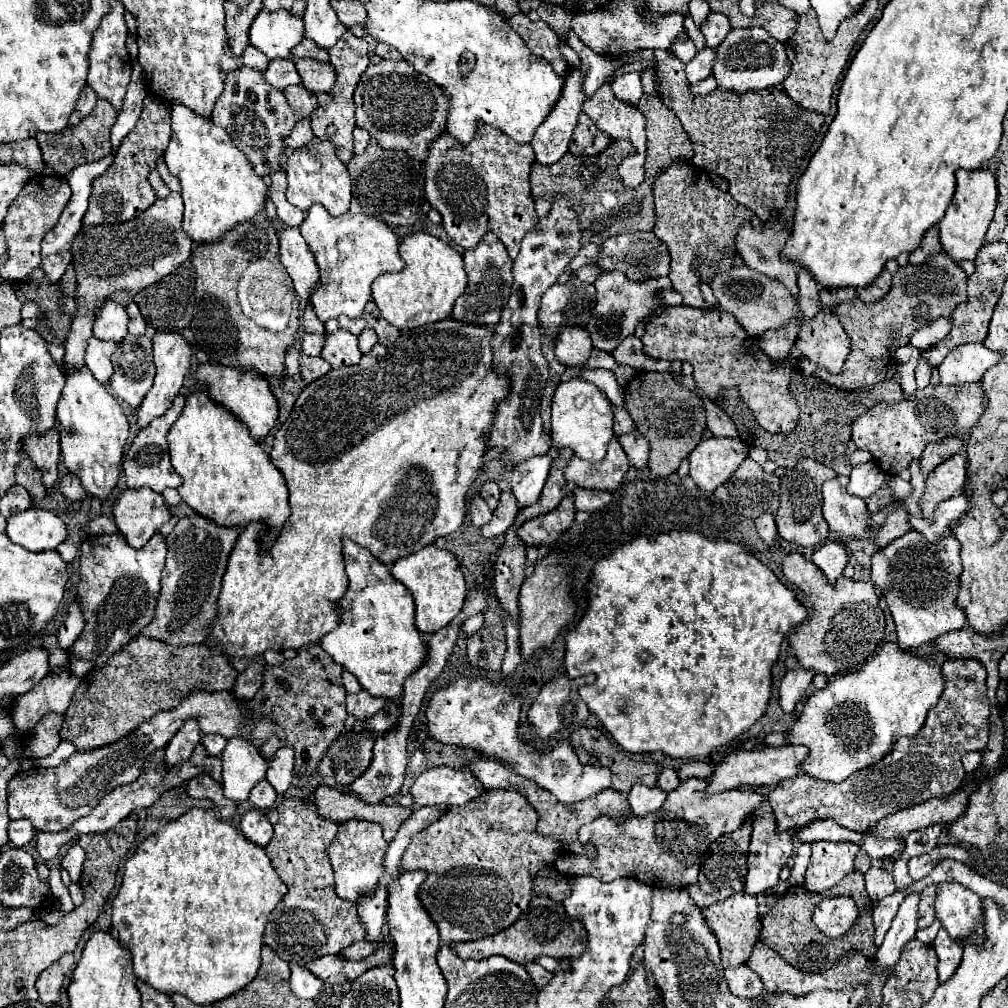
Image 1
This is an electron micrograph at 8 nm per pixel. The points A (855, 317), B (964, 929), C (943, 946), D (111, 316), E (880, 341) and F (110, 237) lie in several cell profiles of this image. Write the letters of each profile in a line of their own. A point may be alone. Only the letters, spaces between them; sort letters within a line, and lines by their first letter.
A E
B
C
D
F

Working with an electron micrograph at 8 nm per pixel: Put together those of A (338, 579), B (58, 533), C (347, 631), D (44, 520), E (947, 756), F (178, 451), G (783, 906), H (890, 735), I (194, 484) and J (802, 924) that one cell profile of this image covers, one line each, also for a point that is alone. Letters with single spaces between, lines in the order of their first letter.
A
B D
C
E
F I
G J
H

